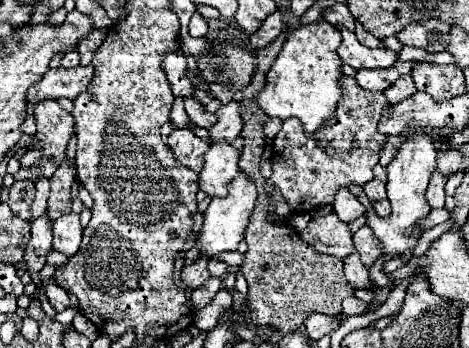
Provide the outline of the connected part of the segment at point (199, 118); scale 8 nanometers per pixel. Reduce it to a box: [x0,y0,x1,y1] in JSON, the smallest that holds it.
[185,96,215,128]

